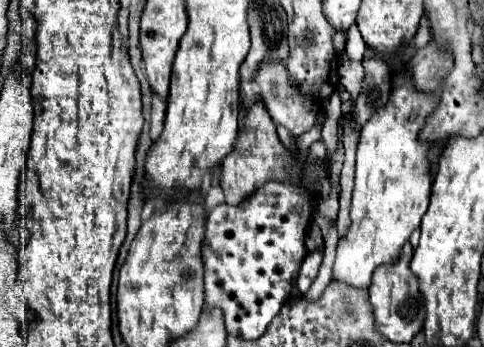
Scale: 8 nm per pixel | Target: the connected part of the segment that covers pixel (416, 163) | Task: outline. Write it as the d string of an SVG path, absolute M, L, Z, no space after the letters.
M400 72L392 84L388 104L378 110L360 132L356 150L356 178L350 202L350 226L338 240L332 280L360 290L368 290L372 274L378 266L394 264L410 234L420 228L420 220L428 210L430 172L428 148L418 142L418 132L426 116L434 110L438 98L414 90L406 72Z

